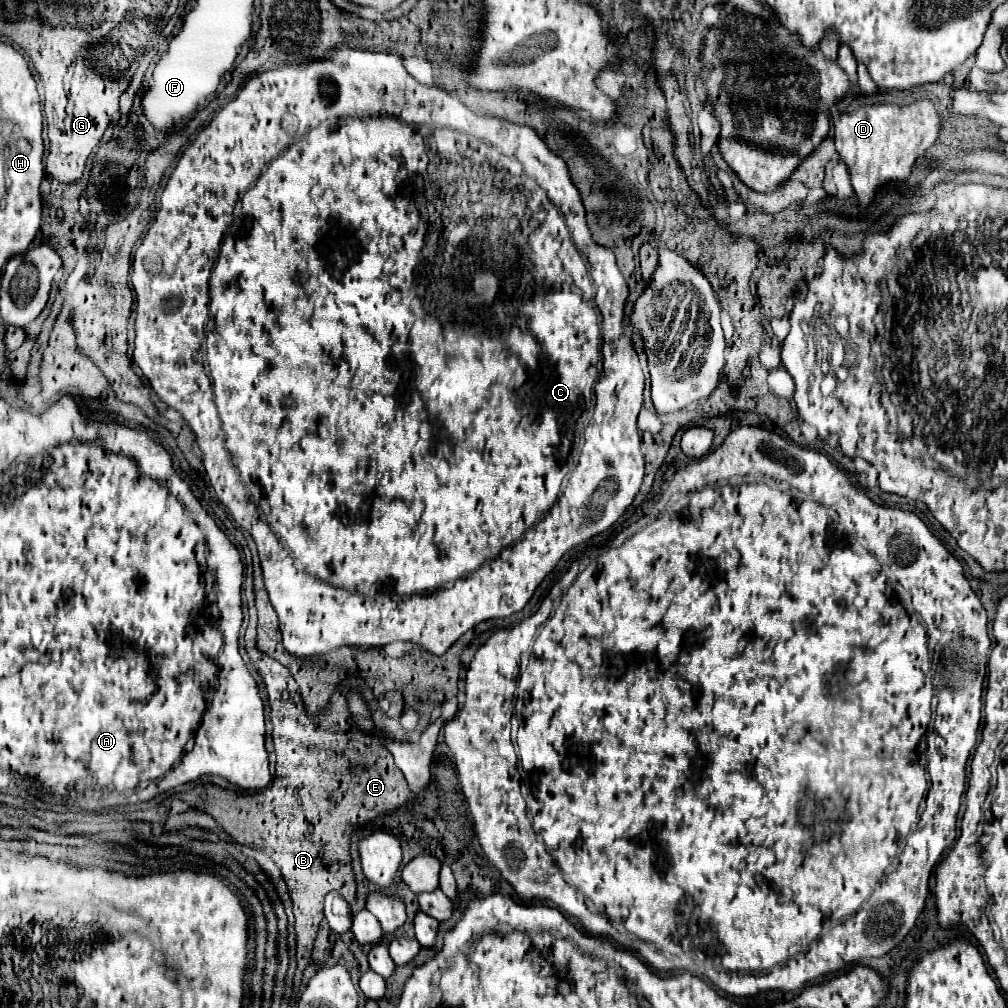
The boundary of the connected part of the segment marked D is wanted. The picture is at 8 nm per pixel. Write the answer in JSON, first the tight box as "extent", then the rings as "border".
{"extent":[835,101,941,207],"border":[[[917,101],[911,105],[865,105],[839,111],[835,125],[835,147],[841,161],[849,167],[853,189],[861,207],[873,201],[875,191],[887,181],[903,181],[909,177],[919,151],[929,149],[939,135],[941,115],[933,103]]]}

